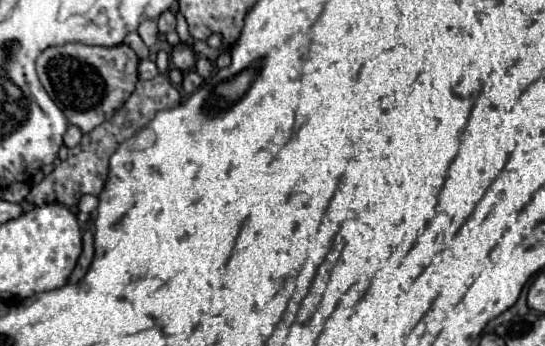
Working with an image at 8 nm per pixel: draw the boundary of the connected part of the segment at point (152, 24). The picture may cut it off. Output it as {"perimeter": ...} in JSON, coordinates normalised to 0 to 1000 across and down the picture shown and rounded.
{"perimeter":[[[262,61],[251,84],[251,95],[259,101],[259,113],[266,118],[266,130],[281,130],[288,118],[288,61]]]}

